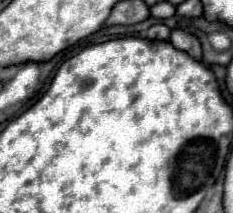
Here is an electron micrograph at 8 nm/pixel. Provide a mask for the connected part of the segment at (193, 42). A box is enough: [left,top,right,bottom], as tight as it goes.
[169,30,201,60]

